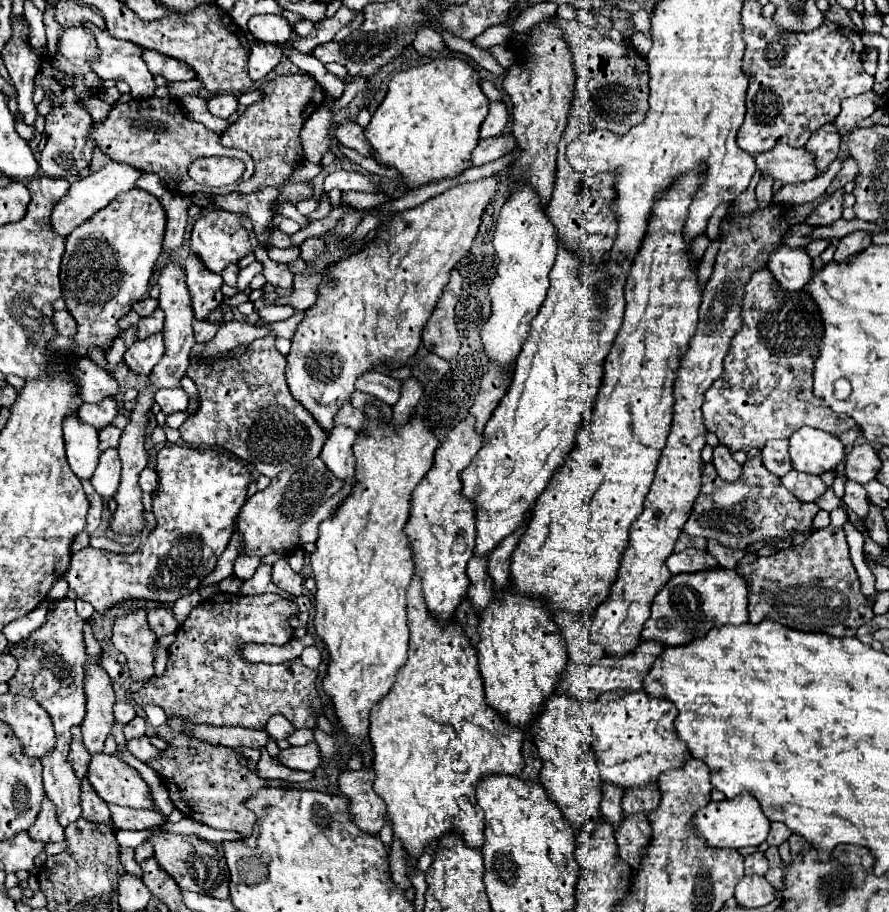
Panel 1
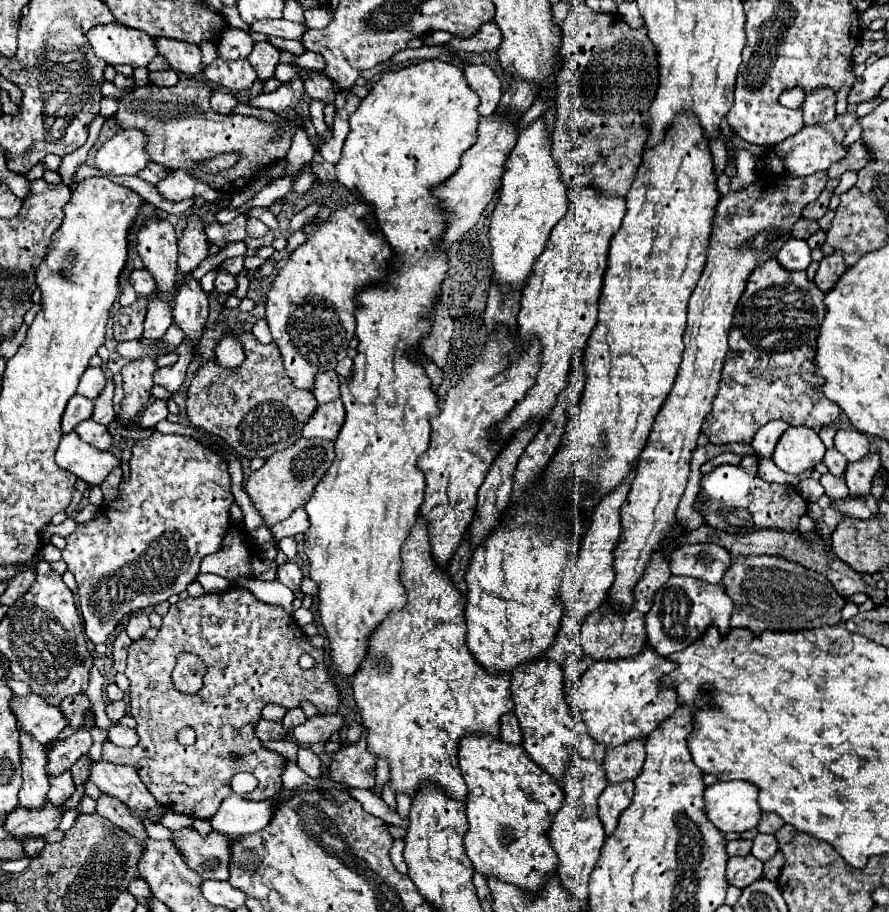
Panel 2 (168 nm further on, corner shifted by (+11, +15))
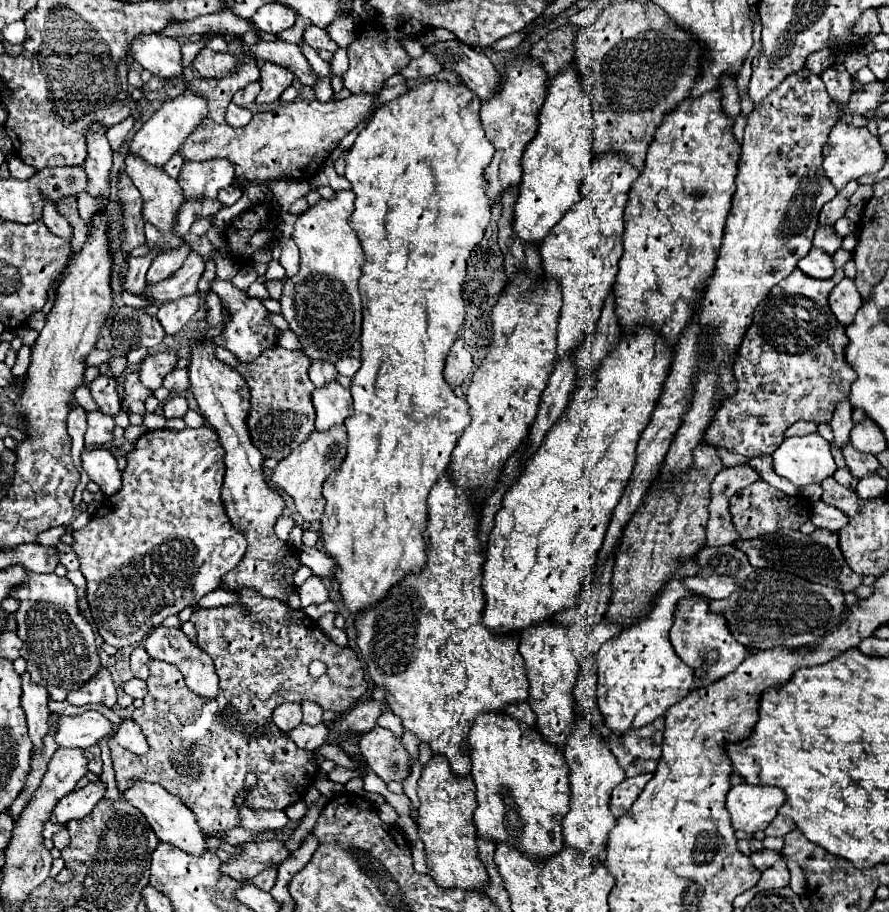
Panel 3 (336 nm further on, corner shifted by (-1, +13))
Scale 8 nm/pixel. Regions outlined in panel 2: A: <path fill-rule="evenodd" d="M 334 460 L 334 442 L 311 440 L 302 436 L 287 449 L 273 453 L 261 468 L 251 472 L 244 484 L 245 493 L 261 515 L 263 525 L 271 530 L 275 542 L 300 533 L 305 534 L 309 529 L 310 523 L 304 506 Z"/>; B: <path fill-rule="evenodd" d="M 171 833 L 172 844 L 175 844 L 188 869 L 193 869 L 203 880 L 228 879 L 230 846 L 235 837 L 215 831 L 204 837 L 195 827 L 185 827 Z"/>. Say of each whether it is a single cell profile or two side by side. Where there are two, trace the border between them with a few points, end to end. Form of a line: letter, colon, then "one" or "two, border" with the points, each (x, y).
A: two, border (303, 508), (299, 506), (289, 516), (279, 520), (270, 529)
B: one

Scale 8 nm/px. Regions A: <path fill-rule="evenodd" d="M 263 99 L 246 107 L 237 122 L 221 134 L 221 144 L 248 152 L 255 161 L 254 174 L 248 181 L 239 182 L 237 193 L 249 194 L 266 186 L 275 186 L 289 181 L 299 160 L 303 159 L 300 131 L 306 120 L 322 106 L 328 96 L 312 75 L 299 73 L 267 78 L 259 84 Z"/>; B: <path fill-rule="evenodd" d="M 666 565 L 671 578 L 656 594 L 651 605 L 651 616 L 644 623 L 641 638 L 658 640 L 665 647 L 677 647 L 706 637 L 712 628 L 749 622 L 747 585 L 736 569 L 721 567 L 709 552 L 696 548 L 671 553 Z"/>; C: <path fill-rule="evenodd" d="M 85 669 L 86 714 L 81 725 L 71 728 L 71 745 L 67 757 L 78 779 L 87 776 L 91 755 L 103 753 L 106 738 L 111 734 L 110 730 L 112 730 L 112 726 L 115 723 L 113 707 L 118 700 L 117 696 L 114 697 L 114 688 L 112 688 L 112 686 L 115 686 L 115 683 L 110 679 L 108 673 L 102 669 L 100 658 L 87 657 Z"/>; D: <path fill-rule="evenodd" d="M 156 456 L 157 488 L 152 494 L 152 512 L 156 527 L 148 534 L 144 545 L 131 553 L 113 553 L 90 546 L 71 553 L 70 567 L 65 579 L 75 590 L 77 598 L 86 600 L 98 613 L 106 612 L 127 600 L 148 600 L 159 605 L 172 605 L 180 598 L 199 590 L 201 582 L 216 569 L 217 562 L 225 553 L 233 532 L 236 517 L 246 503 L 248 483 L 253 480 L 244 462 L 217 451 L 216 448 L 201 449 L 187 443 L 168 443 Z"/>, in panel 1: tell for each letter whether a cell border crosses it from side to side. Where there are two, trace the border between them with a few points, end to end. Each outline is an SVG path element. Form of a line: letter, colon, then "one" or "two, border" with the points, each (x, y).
A: one
B: two, border (720, 567), (695, 571), (671, 575)
C: two, border (80, 725), (82, 742), (90, 755)
D: one

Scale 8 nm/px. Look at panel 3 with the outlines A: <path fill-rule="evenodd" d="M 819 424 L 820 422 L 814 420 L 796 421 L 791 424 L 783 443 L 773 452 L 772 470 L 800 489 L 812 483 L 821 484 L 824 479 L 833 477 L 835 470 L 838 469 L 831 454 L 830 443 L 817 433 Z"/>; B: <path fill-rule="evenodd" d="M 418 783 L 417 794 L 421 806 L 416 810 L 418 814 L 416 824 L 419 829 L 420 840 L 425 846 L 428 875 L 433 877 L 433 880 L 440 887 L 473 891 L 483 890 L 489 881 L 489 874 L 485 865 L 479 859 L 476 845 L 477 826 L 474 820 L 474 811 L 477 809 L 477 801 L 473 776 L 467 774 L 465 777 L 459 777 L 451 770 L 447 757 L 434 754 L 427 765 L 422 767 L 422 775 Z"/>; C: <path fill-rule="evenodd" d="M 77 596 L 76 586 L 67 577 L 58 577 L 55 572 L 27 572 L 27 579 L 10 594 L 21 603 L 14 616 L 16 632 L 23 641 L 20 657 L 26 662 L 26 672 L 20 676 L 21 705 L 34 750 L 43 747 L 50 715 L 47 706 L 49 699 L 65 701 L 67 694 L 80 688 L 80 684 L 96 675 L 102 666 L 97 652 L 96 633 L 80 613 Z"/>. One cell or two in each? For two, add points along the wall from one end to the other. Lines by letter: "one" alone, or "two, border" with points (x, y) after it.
A: two, border (816, 433), (812, 432), (802, 436), (793, 435), (785, 438)
B: one
C: two, border (26, 671), (35, 682), (48, 692), (50, 697)

